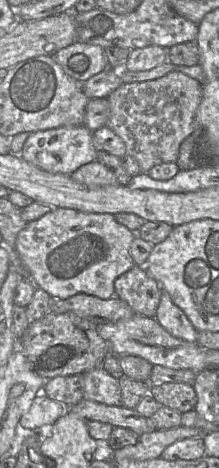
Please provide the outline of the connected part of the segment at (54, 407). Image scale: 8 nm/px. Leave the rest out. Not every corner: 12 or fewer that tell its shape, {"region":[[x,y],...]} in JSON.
{"region":[[43,386],[20,430],[53,426],[68,406],[47,397]]}

